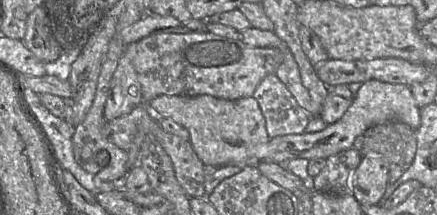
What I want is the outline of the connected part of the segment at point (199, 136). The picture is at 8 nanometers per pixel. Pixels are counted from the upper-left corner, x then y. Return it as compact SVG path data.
M160 95L148 106L157 117L171 118L188 130L192 148L204 165L257 165L261 161L256 158L256 148L270 140L265 118L253 97L227 100L211 95Z

